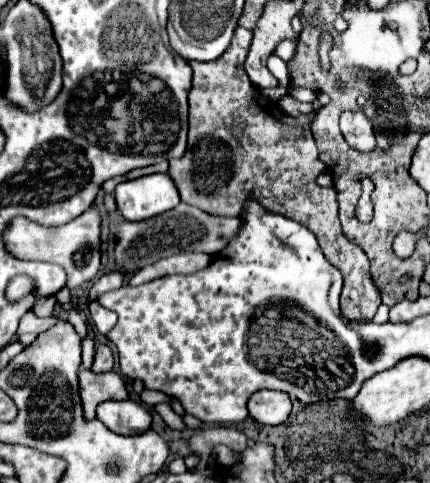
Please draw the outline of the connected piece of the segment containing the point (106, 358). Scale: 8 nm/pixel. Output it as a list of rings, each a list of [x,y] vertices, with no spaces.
[[[101,344],[97,348],[97,354],[95,354],[95,362],[93,362],[93,370],[95,372],[107,372],[113,368],[113,352],[107,344]]]

